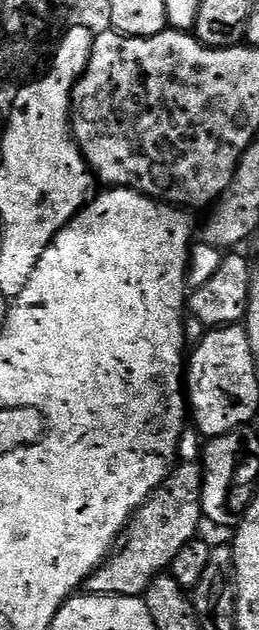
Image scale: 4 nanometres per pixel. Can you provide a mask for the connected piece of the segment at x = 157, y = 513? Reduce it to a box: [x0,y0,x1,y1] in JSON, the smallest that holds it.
[86,463,204,597]

